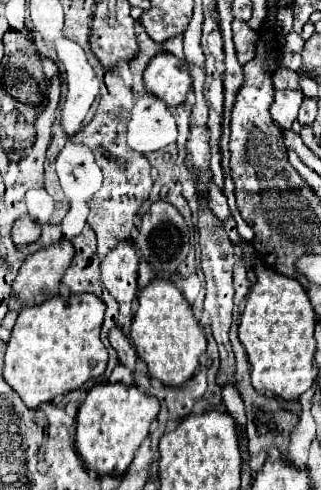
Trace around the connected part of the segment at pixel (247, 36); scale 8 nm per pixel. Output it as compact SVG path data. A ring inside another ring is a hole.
M232 21L232 33L234 33L234 47L238 61L244 65L254 55L254 43L258 39L258 33L252 31L244 21Z

